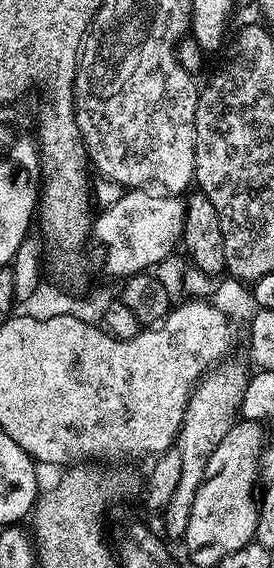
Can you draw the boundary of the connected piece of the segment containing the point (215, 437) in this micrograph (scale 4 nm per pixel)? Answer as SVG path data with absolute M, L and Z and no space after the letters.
M222 359L205 372L191 392L189 404L186 406L185 421L175 441L181 454L183 470L179 476L179 486L175 486L175 494L171 494L169 503L163 509L164 535L170 541L180 541L184 537L187 522L191 518L191 506L195 506L195 494L205 481L207 462L211 454L215 454L215 446L219 446L219 442L227 438L227 430L231 430L241 416L241 403L251 377L251 368L248 363L240 364L237 360L229 359Z

